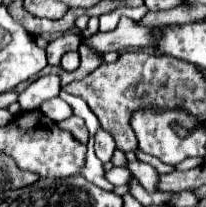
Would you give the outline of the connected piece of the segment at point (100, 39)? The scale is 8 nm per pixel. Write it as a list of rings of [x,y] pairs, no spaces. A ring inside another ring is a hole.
[[[122,17],[114,31],[106,31],[106,33],[98,31],[88,39],[82,37],[82,45],[88,45],[98,53],[120,51],[126,47],[148,47],[154,43],[154,37],[150,35],[154,29],[156,27],[142,27],[136,21]]]

